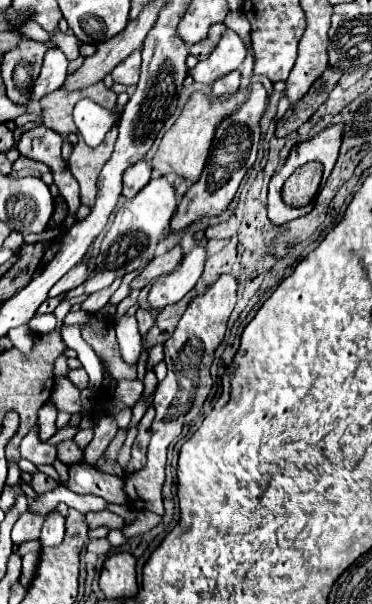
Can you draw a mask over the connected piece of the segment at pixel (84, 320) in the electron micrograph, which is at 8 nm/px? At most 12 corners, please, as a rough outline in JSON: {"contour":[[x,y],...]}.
{"contour":[[83,310],[69,312],[83,340],[115,380],[135,380],[137,370],[119,356],[115,326]]}

